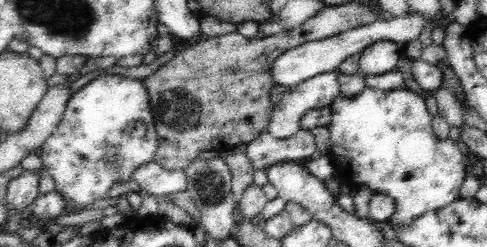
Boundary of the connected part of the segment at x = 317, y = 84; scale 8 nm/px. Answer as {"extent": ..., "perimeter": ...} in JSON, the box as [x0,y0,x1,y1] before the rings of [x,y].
{"extent":[267,70,340,139],"perimeter":[[[334,70],[328,73],[312,76],[310,79],[295,85],[284,93],[280,104],[274,105],[271,114],[270,123],[267,126],[268,131],[275,139],[292,138],[301,129],[302,117],[308,113],[308,110],[327,107],[337,99],[340,94],[340,82],[338,81],[338,71]]]}

